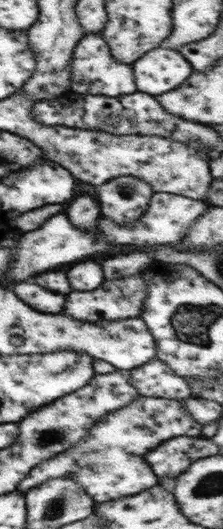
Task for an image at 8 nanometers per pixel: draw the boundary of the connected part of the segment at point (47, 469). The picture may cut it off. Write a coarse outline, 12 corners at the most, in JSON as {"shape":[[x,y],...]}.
{"shape":[[140,395],[19,482],[76,481],[96,505],[158,484],[144,456],[202,436],[176,399]]}

